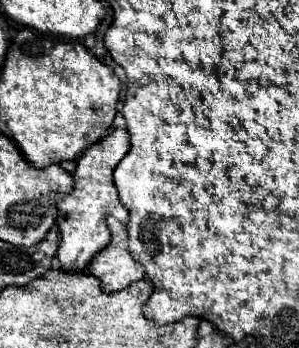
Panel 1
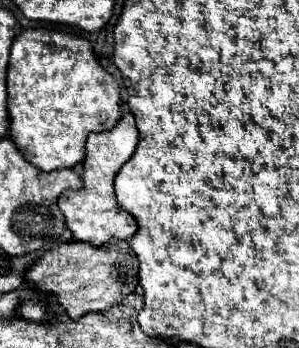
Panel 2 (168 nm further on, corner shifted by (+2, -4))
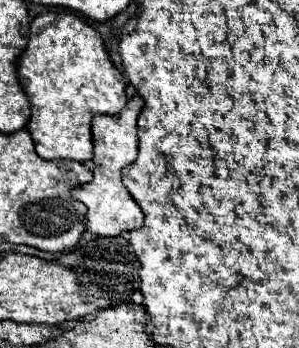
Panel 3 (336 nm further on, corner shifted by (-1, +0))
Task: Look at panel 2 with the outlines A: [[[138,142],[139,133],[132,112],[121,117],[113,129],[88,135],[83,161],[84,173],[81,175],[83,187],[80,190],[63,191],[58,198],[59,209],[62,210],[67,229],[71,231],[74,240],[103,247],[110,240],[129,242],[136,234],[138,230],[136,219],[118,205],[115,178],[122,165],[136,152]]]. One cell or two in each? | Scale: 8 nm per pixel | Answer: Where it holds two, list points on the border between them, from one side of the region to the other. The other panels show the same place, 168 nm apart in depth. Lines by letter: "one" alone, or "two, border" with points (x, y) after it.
A: one

